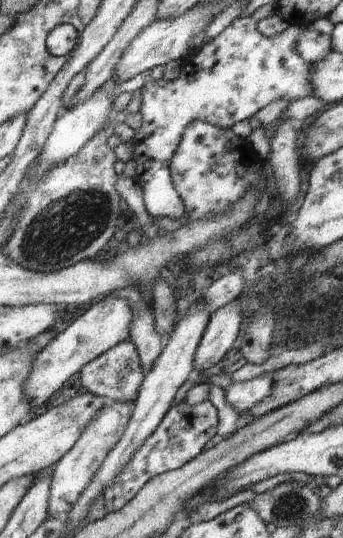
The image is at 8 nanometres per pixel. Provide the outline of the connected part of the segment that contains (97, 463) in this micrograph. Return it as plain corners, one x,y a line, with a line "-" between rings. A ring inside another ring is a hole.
113,401
111,405
105,405
83,431
80,441
55,466
48,504
49,517
64,519
70,513
83,491
93,482
104,460
123,438
132,417
133,404

